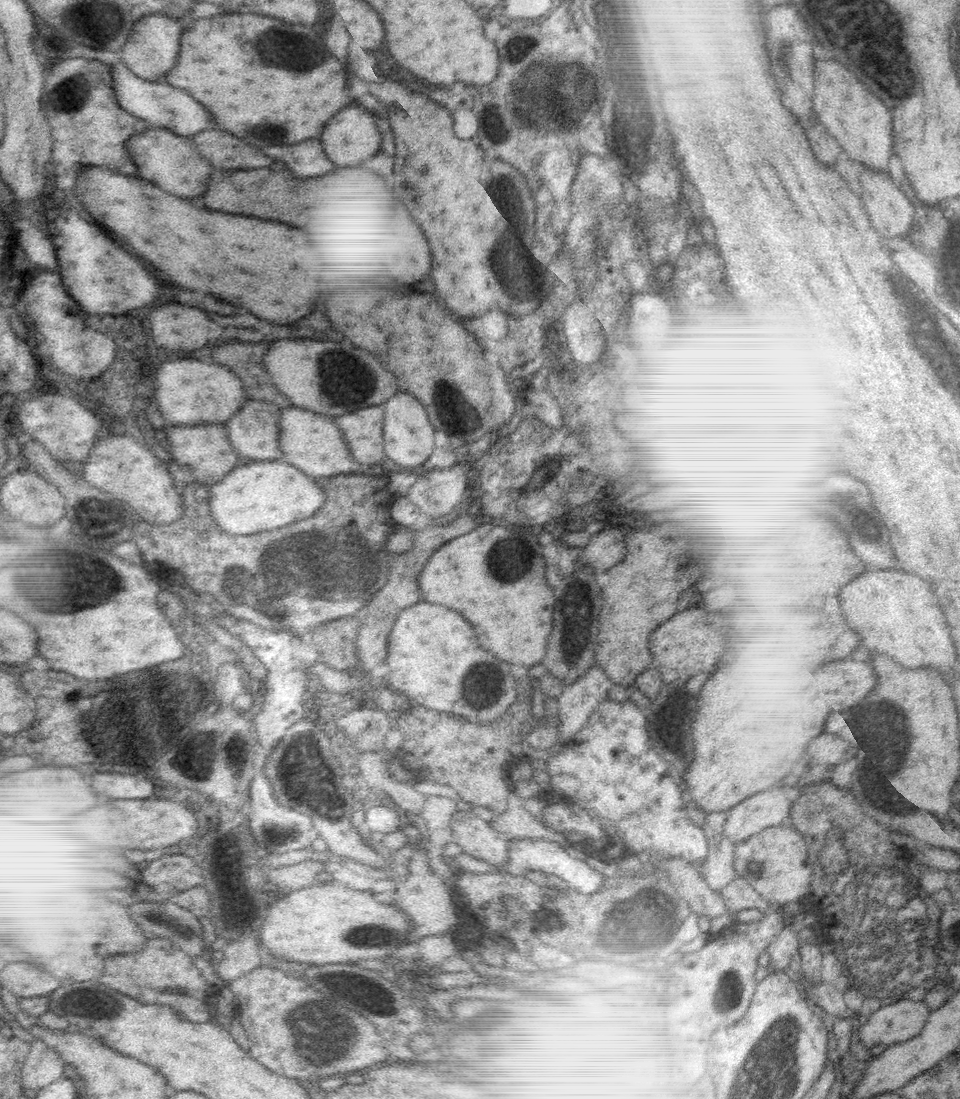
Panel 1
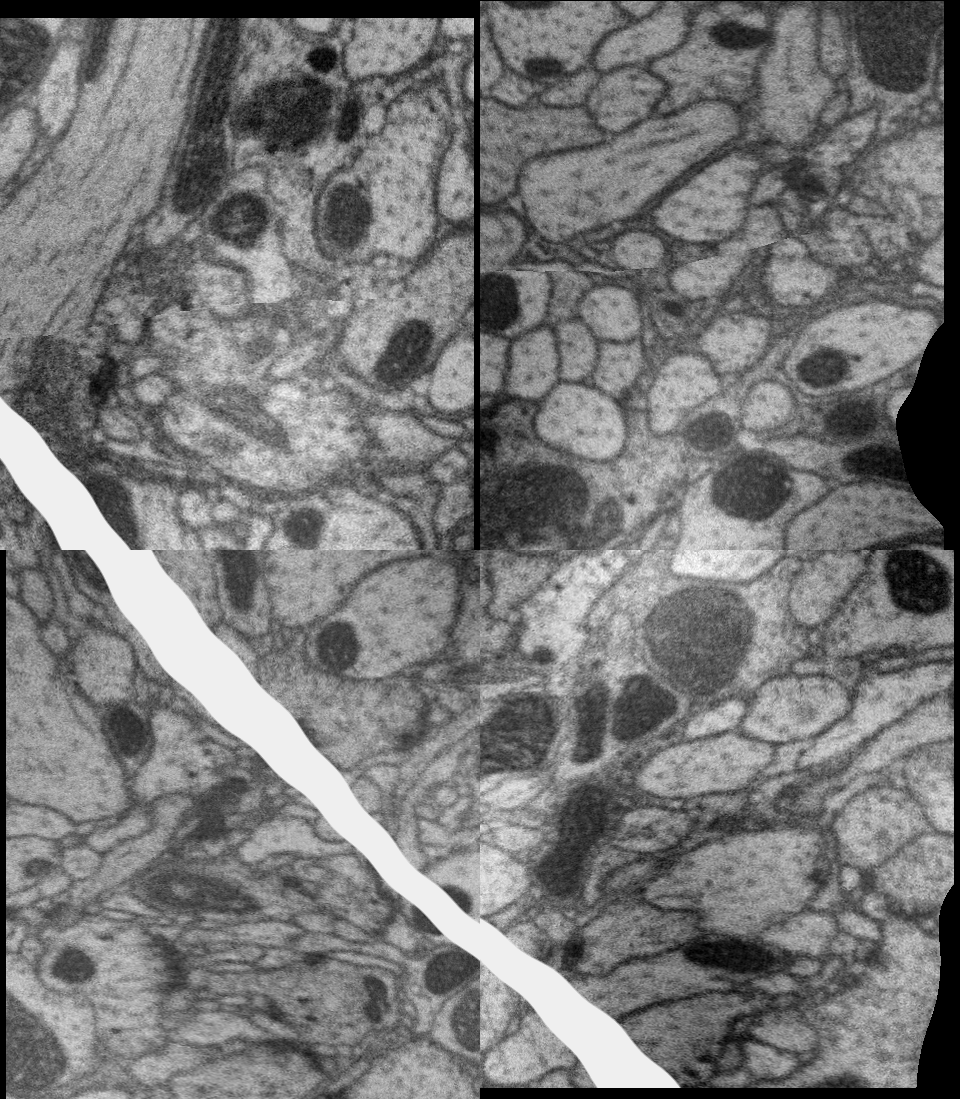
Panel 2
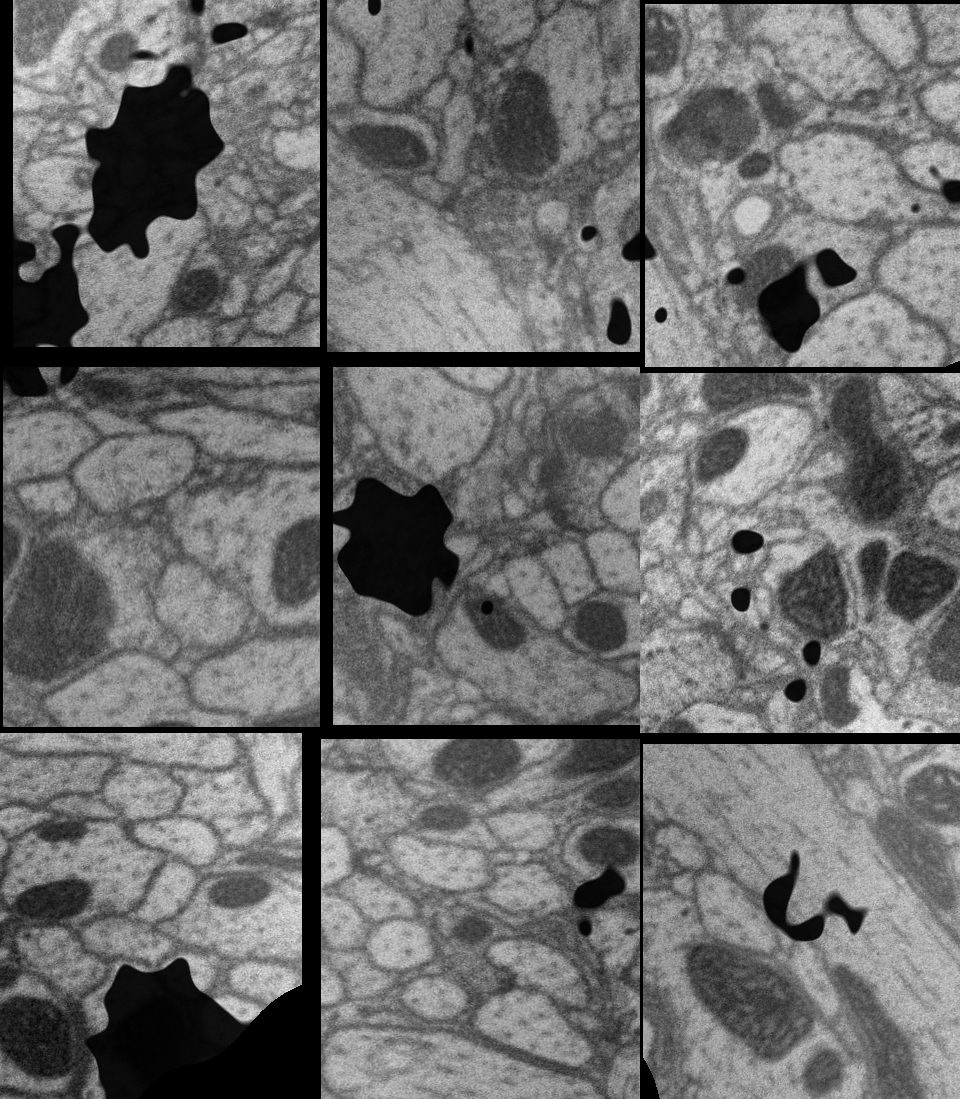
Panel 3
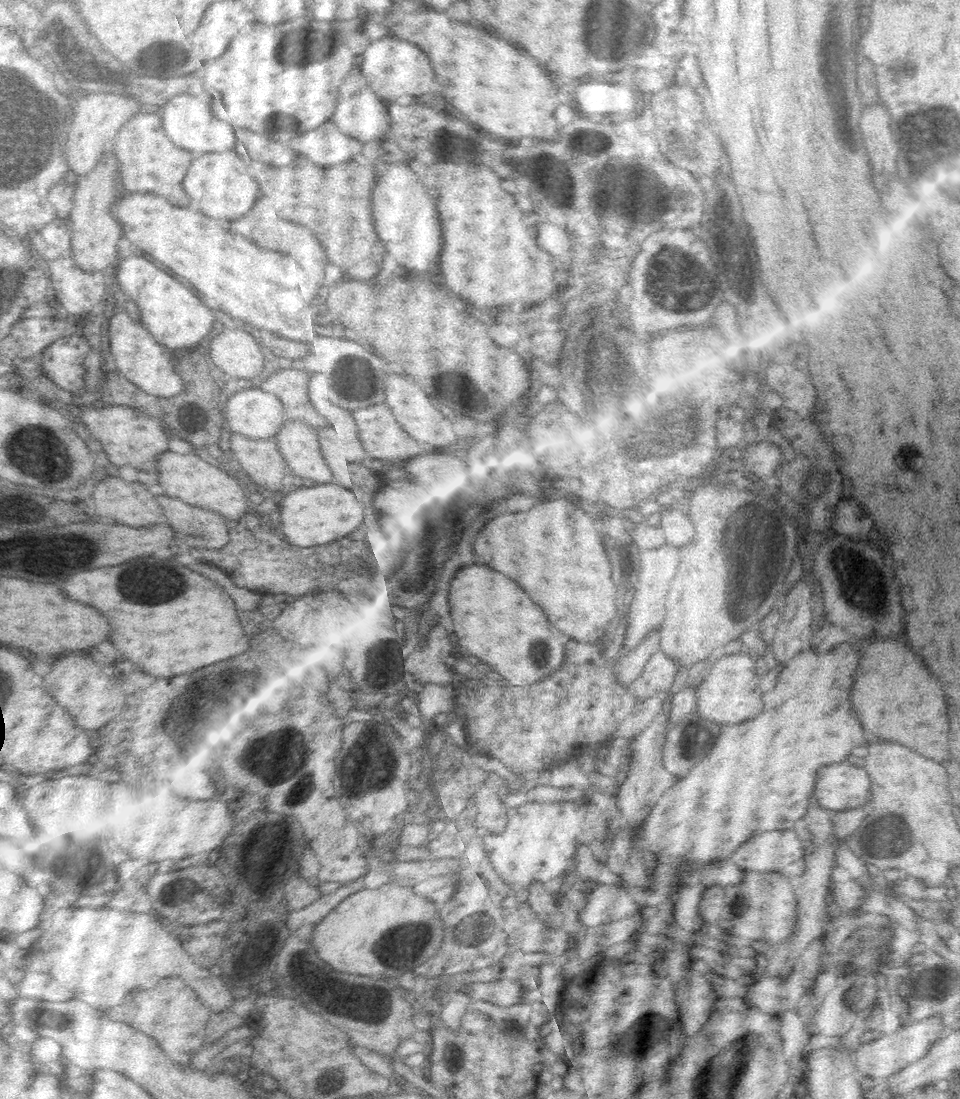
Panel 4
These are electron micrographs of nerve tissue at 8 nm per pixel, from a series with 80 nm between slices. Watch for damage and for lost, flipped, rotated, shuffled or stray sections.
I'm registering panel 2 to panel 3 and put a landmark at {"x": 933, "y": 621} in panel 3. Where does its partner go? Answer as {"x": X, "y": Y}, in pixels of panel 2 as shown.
{"x": 660, "y": 673}

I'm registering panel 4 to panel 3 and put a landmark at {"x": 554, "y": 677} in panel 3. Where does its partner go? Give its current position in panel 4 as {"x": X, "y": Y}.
{"x": 418, "y": 338}

